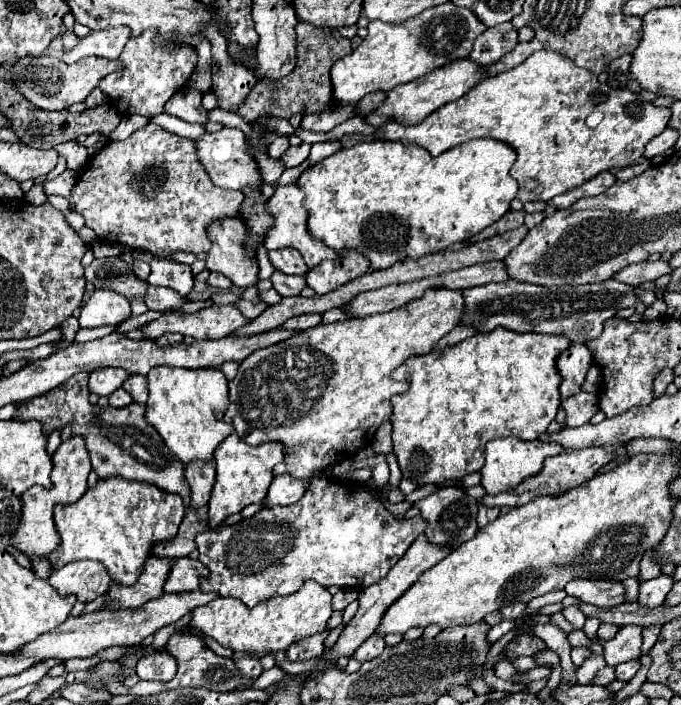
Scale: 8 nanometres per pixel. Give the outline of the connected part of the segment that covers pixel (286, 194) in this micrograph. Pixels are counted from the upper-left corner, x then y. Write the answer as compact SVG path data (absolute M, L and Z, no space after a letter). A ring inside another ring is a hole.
M279 186L275 190L275 194L267 200L267 210L273 216L273 226L267 230L265 234L265 248L267 250L279 250L279 248L295 248L301 252L303 260L309 264L309 268L315 268L319 262L327 260L327 258L337 258L337 252L325 244L321 244L321 240L315 240L307 234L305 228L305 220L307 220L307 212L301 206L303 200L303 192L295 186Z

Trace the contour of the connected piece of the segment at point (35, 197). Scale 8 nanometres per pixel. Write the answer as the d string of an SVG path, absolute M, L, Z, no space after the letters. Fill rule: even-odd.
M44 180L41 183L34 184L32 188L27 193L25 193L25 199L36 206L45 203L47 200L47 195L43 191L43 185L45 182L46 181Z

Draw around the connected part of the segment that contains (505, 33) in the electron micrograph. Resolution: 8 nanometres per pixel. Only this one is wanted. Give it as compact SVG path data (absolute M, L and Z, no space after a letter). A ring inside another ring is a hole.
M511 22L487 28L473 44L473 52L469 54L471 60L491 66L497 62L501 56L505 56L509 50L515 48L517 44L518 31L511 26Z

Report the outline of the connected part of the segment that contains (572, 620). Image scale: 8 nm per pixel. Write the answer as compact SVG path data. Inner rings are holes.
M575 606L565 608L565 610L563 610L563 616L567 618L567 622L569 622L571 626L575 626L575 630L581 630L583 624L585 624L585 620L587 620L587 616L585 616L579 608L575 608Z

